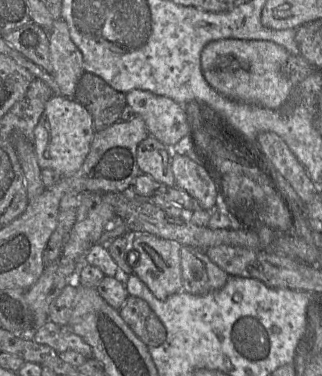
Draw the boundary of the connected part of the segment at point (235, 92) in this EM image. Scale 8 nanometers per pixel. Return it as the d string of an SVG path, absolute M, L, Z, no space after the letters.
M220 39L209 42L201 51L202 73L221 95L269 109L282 108L294 89L287 74L291 53L265 40Z

